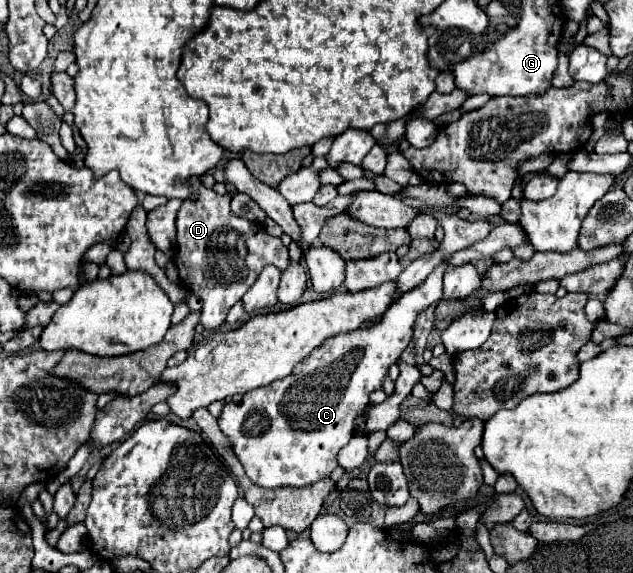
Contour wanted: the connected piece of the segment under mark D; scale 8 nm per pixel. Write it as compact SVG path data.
M190 178L188 182L196 198L186 198L178 210L178 250L174 264L182 284L202 302L200 324L206 330L216 330L226 322L228 310L242 300L266 264L274 264L280 270L286 268L288 248L280 238L270 236L262 224L234 216L230 210L230 194L216 194L200 178Z

